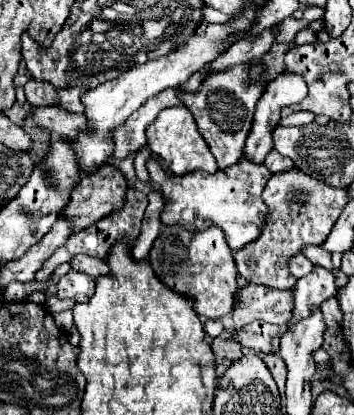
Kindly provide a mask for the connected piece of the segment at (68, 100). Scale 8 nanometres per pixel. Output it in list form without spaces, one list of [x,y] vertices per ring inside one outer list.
[[[81,86],[59,90],[59,106],[69,110],[69,112],[83,114],[83,110],[85,110],[85,106],[81,106],[81,94],[83,92],[85,92],[85,88],[81,88]]]

